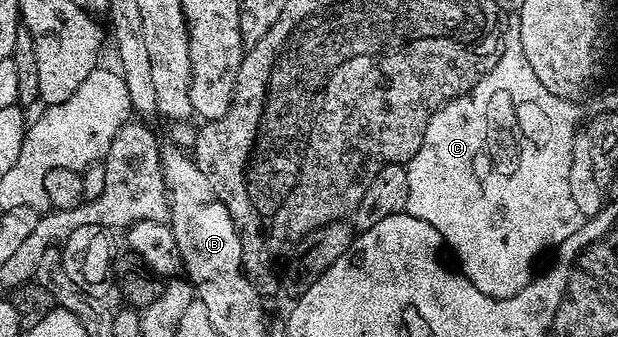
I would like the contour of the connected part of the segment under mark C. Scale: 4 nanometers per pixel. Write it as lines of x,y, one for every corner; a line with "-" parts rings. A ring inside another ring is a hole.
511,16
505,22
505,29
501,34
501,49
497,64
489,73
479,81
475,87
467,94
463,94
453,101
447,102
440,110
435,111
435,115
429,120
425,128
425,136
421,140
421,148
416,152
411,161
406,163
407,175
409,176
409,200
407,201
406,213
417,216
417,220
425,220
437,228
437,232
444,240
446,249
455,253
458,269
469,279
485,296
494,298
512,298
521,288
525,288
531,283
533,271
536,269
535,261
539,258
542,250
550,251
557,248
577,228
581,228
585,221
584,214
578,211
576,203
569,196
569,166
570,157
573,155
573,142
579,126
579,105
578,101
570,98
558,98
537,80
533,73
533,68
529,68
529,60
525,60
525,48
521,48
521,32
519,31
518,17

